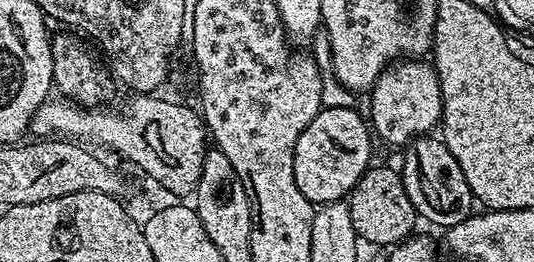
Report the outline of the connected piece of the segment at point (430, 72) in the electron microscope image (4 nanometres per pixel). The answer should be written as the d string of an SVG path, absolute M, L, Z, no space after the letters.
M407 59L394 61L374 81L368 92L369 111L367 119L372 130L385 143L393 147L404 148L414 137L425 137L429 131L441 122L441 106L443 97L439 89L437 72L429 61Z

